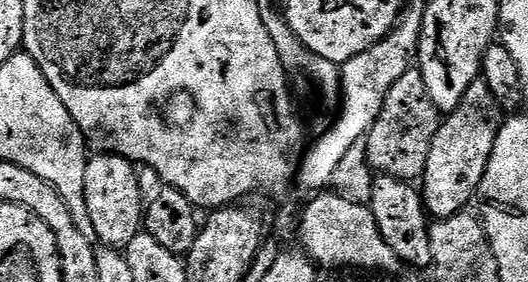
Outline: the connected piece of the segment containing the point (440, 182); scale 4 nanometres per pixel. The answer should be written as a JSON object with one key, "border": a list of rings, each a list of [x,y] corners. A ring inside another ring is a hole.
{"border":[[[480,78],[468,86],[468,94],[464,94],[460,106],[439,123],[428,154],[428,166],[420,181],[422,200],[435,221],[448,220],[471,207],[470,199],[473,201],[478,195],[478,187],[488,170],[503,123],[502,108],[492,96],[488,82]]]}

